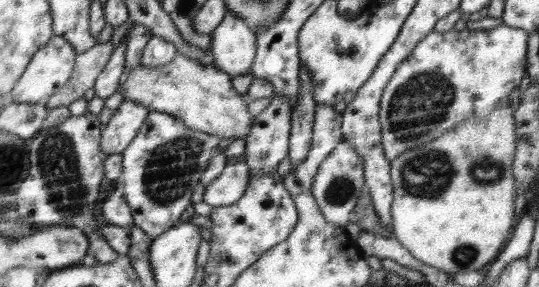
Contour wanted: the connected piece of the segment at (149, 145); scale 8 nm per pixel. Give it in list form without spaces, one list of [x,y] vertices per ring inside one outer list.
[[[151,112],[146,126],[142,128],[134,143],[123,152],[124,175],[120,184],[126,191],[127,201],[134,209],[136,224],[146,230],[153,239],[165,235],[171,228],[179,225],[183,214],[194,204],[195,190],[201,184],[211,158],[223,153],[231,142],[235,142],[235,137],[221,137],[191,128],[181,117],[171,113]]]

